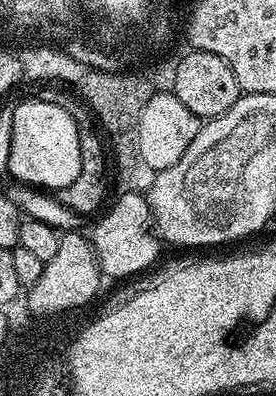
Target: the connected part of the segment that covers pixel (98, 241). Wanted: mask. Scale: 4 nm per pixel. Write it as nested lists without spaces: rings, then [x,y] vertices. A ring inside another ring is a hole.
[[[130,191],[112,203],[109,204],[110,212],[108,207],[101,216],[103,219],[94,227],[94,257],[103,276],[126,279],[129,275],[138,275],[141,271],[148,270],[157,261],[160,239],[152,226],[150,204],[146,202],[145,194],[137,195],[136,192]]]

